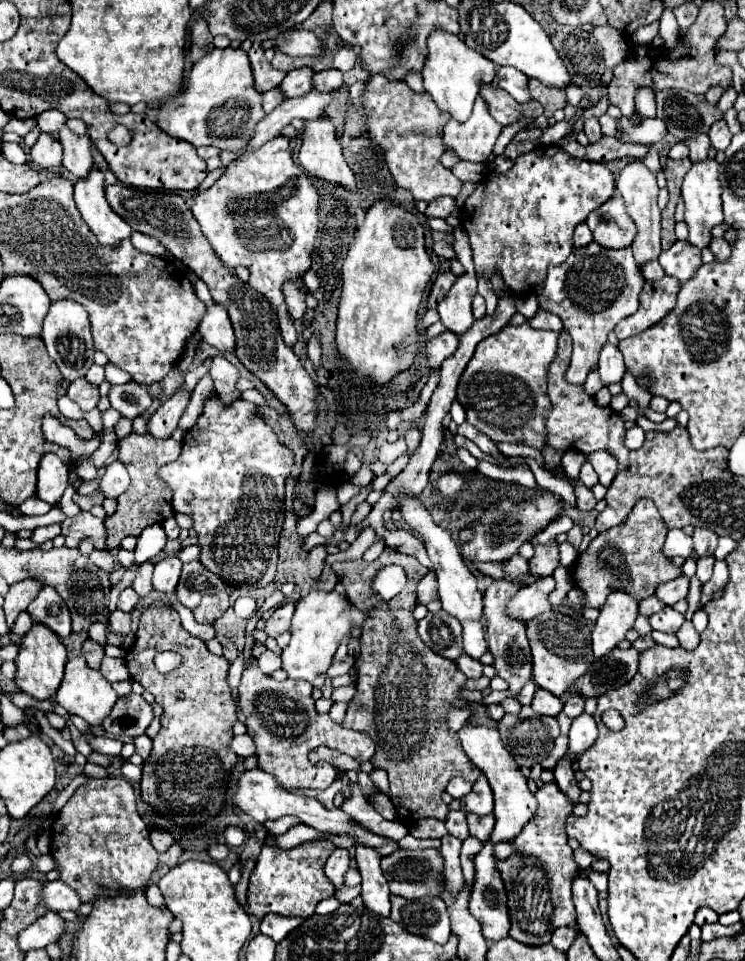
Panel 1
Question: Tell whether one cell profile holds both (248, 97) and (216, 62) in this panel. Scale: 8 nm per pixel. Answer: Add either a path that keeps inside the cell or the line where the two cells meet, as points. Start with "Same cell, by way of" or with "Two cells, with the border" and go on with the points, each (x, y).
Same cell, by way of (226, 84)

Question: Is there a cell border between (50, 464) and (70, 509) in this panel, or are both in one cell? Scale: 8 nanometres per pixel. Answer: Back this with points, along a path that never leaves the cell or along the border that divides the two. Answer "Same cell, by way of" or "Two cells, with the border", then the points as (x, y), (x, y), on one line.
Two cells, with the border (58, 505), (66, 488), (68, 488), (68, 486), (70, 485), (73, 485)

